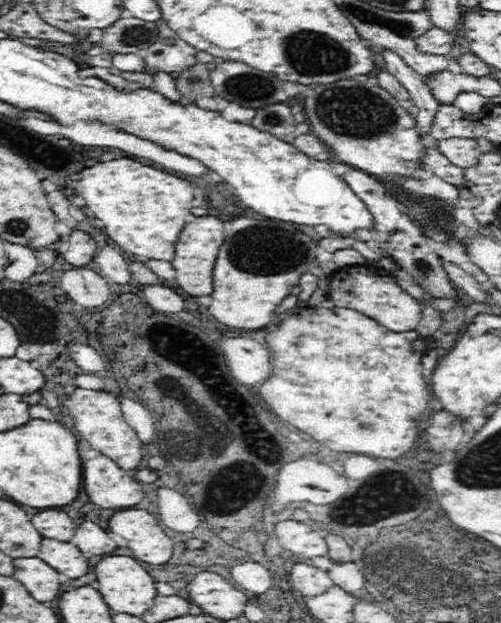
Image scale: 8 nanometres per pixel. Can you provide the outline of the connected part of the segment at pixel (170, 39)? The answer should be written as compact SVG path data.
M159 20L155 24L159 26L159 40L143 52L143 58L147 64L147 74L153 76L159 70L165 70L167 74L185 72L191 66L195 66L199 50L195 46L187 44L163 20Z

